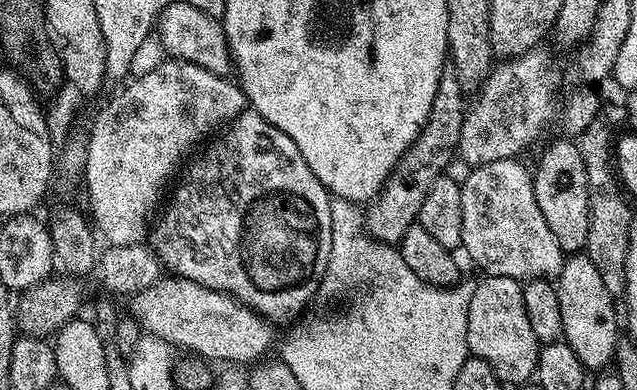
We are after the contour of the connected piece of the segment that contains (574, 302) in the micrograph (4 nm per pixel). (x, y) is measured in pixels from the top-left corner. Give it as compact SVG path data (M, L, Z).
M580 252L568 257L563 264L563 271L559 273L557 285L557 300L561 300L561 324L563 325L563 338L571 345L573 352L581 360L581 364L588 371L599 370L612 365L615 357L615 346L621 340L621 314L615 311L616 299L612 298L609 288L605 288L605 283L601 281L601 276L597 272L593 260L589 260L586 253Z

